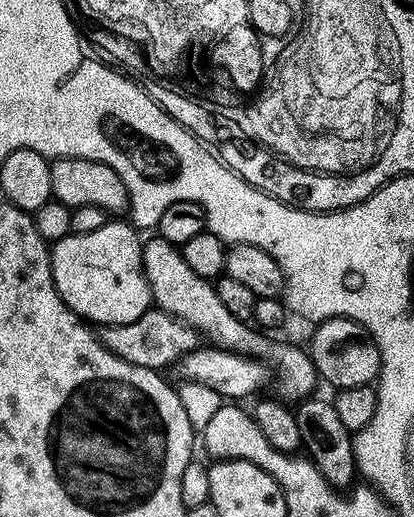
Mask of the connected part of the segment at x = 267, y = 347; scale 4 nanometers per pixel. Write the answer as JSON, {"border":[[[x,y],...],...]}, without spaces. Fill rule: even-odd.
{"border":[[[156,235],[150,236],[150,241],[146,240],[141,247],[143,255],[143,267],[147,275],[147,283],[149,290],[153,296],[153,305],[158,309],[167,311],[171,315],[175,315],[179,319],[183,319],[185,323],[197,330],[198,334],[213,337],[212,344],[219,349],[229,349],[232,353],[241,353],[244,357],[255,357],[258,361],[265,362],[269,366],[272,376],[277,381],[276,396],[285,403],[300,403],[310,396],[314,391],[313,388],[319,385],[317,368],[313,366],[308,352],[304,348],[301,349],[297,345],[288,345],[285,341],[272,341],[268,332],[262,331],[260,328],[254,327],[248,321],[240,321],[227,311],[227,307],[223,307],[223,302],[219,300],[216,284],[210,278],[203,275],[195,275],[195,270],[189,266],[187,259],[183,259],[180,248],[171,244],[167,239]]]}

